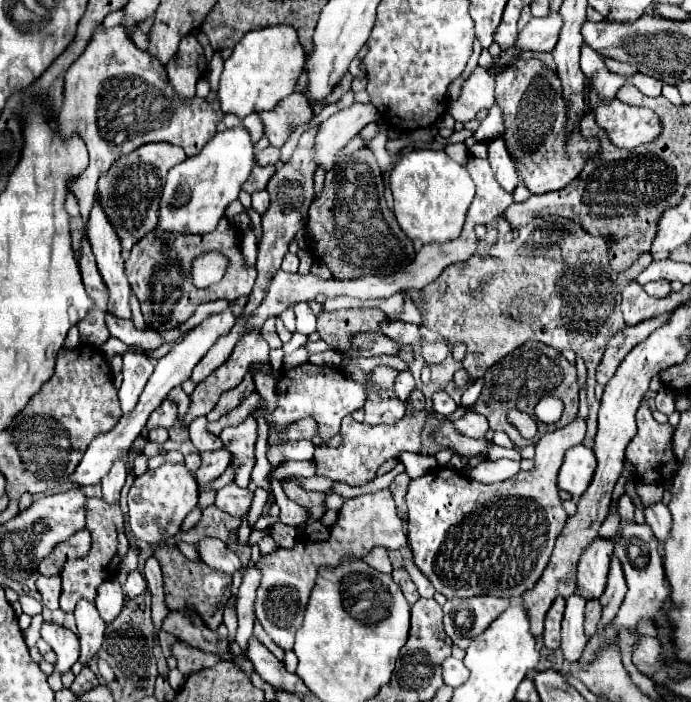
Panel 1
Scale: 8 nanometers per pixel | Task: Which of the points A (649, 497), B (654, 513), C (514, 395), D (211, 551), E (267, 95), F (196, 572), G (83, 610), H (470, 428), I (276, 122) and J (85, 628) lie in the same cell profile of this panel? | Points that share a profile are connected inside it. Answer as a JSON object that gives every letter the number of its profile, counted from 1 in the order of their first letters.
{"A":1,"B":2,"C":3,"D":4,"E":5,"F":6,"G":7,"H":8,"I":9,"J":7}

